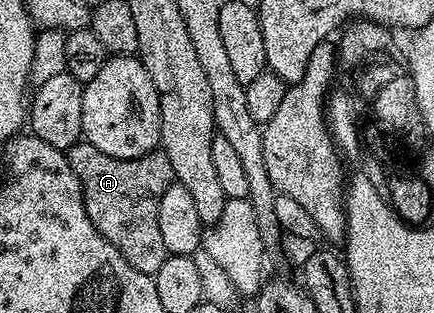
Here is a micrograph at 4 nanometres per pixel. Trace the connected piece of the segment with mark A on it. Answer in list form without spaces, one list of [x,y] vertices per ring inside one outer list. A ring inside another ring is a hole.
[[[86,141],[74,143],[65,154],[73,173],[77,173],[85,213],[89,215],[89,221],[93,221],[93,229],[97,229],[97,233],[101,233],[101,237],[105,237],[109,245],[118,249],[121,257],[125,257],[125,261],[129,261],[133,269],[155,276],[157,269],[165,265],[168,256],[165,241],[161,237],[161,229],[157,225],[157,209],[161,205],[161,197],[165,189],[169,189],[169,185],[175,182],[173,165],[169,165],[167,154],[161,149],[156,149],[136,159],[118,159],[109,157],[109,153],[101,153],[101,149]]]

